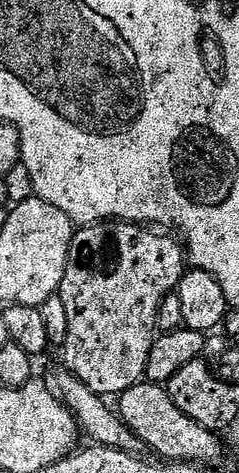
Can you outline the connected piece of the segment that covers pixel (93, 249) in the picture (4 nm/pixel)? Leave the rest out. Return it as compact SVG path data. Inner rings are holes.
M109 220L94 226L86 226L75 231L72 239L72 257L68 259L68 267L64 273L64 279L60 285L58 295L58 302L64 305L64 318L68 321L68 335L64 338L64 362L68 365L65 367L71 374L78 376L78 380L82 380L82 384L86 384L86 388L90 388L98 395L109 396L108 394L113 394L113 396L119 396L124 394L131 386L141 385L142 379L147 375L152 345L156 343L158 337L156 321L160 318L160 309L163 308L164 301L168 298L168 293L171 290L173 293L179 287L180 281L183 280L186 273L185 247L177 239L176 243L174 239L167 238L164 234L167 233L157 232L144 224L115 220Z

